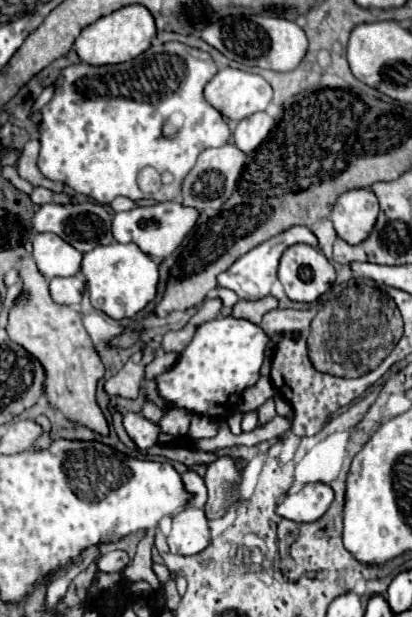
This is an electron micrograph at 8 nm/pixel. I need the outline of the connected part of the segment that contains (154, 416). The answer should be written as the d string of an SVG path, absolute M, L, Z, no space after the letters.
M145 403L143 405L143 417L147 417L149 421L153 421L153 423L159 423L161 419L163 419L163 415L165 415L165 411L163 409L159 409L157 405L153 405L153 403Z

